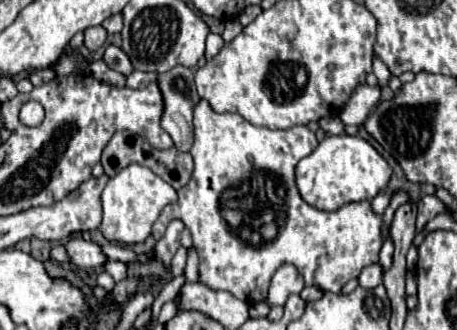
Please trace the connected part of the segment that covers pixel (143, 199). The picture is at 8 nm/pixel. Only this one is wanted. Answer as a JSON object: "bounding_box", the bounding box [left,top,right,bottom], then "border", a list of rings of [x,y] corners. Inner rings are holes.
{"bounding_box":[100,164,176,244],"border":[[[130,164],[114,178],[110,178],[102,192],[104,218],[100,224],[100,232],[108,242],[120,242],[120,244],[144,242],[150,236],[152,224],[160,216],[162,208],[174,202],[176,202],[176,190],[168,182],[164,182],[160,176],[156,176],[150,168],[142,164]]]}

